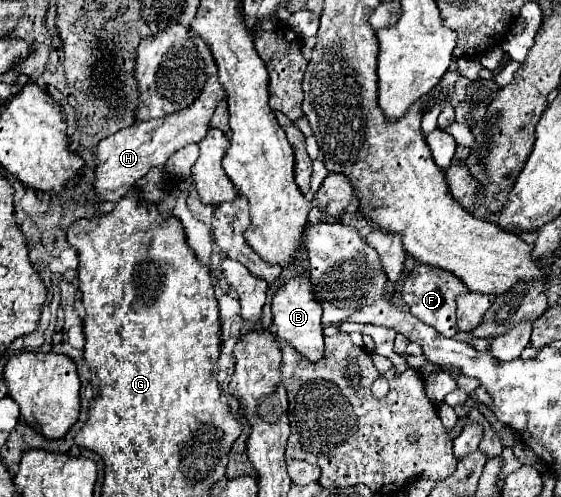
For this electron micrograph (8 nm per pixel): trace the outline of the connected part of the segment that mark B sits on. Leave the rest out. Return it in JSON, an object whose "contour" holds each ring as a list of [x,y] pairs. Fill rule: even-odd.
{"contour":[[[296,275],[288,281],[282,281],[272,299],[272,313],[274,313],[276,335],[280,339],[290,341],[294,349],[300,351],[304,357],[308,357],[310,361],[318,361],[324,355],[324,335],[322,335],[322,323],[320,323],[322,307],[316,301],[314,285],[310,281],[312,279],[308,275]]]}

